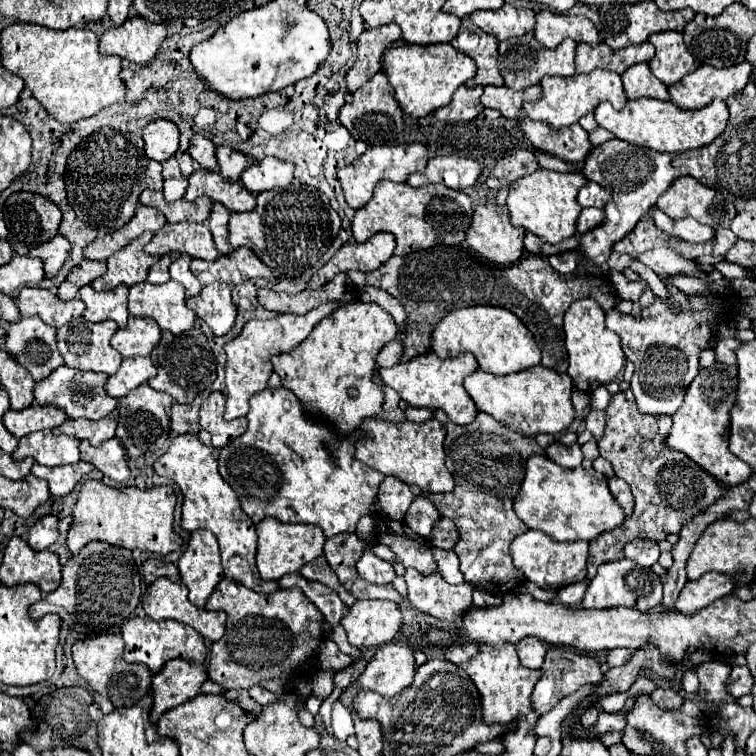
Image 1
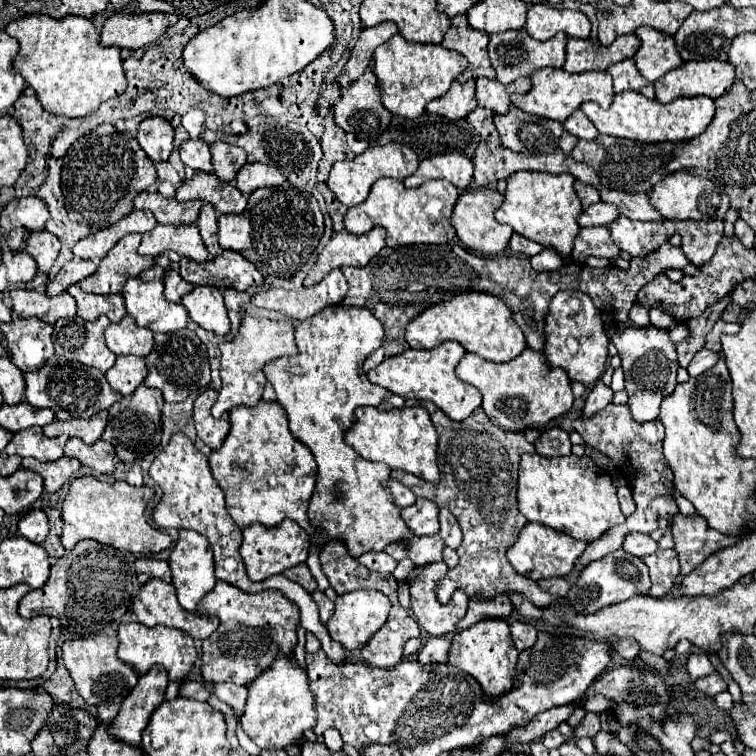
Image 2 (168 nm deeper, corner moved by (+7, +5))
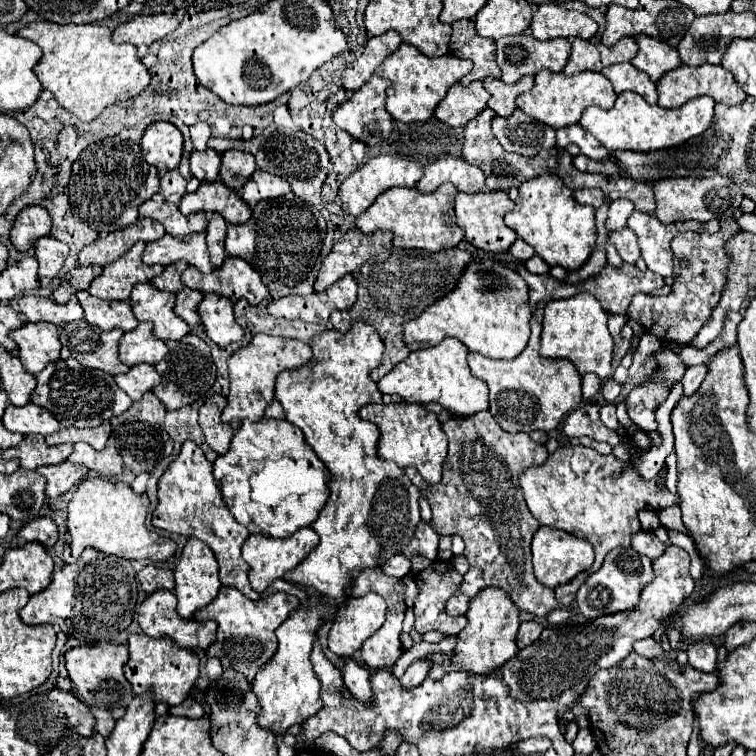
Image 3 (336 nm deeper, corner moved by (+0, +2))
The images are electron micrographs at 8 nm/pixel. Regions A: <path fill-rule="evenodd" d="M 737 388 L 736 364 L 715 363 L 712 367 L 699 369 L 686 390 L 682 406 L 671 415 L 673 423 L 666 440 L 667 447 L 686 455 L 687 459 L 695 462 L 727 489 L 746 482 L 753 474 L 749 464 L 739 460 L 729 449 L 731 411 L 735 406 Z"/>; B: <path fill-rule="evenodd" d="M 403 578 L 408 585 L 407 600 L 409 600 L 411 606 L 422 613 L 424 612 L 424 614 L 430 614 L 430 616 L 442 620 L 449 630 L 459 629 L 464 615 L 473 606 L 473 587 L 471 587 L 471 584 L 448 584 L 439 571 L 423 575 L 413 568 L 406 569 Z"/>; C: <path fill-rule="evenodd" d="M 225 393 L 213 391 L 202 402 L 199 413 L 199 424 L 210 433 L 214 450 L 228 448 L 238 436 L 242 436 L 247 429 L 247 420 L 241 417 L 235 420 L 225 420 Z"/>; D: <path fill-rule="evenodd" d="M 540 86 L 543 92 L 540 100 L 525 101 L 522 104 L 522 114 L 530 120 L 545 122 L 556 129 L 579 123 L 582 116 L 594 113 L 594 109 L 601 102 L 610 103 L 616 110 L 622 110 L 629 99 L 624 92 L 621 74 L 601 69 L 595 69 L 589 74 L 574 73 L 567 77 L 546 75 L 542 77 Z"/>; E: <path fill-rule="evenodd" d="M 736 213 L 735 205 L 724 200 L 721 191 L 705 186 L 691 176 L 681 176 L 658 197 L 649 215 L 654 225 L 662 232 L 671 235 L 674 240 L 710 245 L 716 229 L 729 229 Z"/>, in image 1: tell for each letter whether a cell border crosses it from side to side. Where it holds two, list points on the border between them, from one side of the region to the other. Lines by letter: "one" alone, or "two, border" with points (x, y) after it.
A: one
B: one
C: one
D: one
E: two, border (655, 207), (673, 218), (693, 218), (709, 226), (714, 231)

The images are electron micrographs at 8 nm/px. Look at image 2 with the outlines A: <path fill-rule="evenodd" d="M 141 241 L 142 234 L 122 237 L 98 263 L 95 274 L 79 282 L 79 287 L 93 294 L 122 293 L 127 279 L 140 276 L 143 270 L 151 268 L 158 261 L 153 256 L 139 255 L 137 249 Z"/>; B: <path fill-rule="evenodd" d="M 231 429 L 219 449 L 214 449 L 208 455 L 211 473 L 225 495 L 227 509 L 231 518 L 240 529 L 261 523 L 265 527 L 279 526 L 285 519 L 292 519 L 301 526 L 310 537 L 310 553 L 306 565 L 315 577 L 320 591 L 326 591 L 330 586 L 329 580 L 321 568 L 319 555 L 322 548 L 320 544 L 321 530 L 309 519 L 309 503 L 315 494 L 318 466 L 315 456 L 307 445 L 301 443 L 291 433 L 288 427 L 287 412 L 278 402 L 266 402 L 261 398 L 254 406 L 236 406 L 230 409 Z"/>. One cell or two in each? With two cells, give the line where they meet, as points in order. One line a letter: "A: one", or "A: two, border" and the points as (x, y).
A: one
B: one

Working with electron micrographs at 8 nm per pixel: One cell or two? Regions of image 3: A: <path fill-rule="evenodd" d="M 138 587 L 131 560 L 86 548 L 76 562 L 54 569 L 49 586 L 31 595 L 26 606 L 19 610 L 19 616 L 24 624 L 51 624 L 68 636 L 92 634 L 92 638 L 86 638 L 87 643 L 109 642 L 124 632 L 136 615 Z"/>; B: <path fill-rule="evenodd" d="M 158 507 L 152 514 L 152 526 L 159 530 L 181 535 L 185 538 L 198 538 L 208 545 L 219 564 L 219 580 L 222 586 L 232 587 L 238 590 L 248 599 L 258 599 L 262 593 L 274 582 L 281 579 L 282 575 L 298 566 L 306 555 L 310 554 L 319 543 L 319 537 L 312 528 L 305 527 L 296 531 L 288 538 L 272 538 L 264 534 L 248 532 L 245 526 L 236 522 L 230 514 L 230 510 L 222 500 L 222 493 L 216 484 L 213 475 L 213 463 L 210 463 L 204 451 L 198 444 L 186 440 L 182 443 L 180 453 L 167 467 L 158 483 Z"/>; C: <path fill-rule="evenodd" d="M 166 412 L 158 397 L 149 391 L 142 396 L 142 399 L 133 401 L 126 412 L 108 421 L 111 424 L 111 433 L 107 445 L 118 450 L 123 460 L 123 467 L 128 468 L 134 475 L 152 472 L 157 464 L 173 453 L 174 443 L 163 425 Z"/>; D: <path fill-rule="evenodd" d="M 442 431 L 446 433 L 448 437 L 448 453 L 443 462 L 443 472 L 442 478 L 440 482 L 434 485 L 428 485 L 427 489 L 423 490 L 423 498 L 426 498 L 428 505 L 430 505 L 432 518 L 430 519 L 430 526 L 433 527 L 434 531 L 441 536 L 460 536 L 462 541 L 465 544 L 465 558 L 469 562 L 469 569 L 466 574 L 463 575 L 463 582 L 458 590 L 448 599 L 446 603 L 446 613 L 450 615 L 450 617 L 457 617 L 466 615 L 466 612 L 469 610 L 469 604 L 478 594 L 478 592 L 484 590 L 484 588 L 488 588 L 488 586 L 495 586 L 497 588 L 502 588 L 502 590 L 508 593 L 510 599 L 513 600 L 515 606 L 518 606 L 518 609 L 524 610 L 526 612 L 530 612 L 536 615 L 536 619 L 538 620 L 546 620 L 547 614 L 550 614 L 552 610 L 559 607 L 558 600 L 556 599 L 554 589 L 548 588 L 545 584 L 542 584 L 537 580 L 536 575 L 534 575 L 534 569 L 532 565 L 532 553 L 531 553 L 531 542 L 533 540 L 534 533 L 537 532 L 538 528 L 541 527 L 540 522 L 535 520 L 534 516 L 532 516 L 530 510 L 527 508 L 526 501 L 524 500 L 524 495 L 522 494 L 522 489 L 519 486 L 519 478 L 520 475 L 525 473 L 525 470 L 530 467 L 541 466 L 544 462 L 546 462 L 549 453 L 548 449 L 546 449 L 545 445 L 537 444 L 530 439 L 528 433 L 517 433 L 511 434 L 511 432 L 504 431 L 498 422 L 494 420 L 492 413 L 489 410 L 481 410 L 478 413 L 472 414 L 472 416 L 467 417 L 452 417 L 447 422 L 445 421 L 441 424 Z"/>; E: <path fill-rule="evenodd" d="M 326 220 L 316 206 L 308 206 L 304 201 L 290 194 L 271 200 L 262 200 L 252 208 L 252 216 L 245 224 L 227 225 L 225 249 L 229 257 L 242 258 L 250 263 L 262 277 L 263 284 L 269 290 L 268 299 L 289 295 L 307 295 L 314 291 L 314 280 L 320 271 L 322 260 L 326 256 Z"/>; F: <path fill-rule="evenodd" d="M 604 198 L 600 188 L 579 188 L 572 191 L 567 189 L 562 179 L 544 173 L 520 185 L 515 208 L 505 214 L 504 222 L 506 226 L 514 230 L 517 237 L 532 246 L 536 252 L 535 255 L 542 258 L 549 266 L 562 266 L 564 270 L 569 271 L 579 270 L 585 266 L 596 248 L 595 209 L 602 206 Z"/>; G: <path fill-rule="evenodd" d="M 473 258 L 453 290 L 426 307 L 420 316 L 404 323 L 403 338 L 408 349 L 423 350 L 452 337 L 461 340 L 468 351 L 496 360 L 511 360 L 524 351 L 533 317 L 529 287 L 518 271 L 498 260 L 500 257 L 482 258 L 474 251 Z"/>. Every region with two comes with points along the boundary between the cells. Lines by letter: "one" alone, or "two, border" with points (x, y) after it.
A: one
B: two, border (250, 533), (241, 545), (240, 555), (248, 566), (247, 577), (251, 587), (259, 592)
C: one
D: one
E: one
F: two, border (573, 191), (572, 195), (576, 201), (590, 205), (594, 209)
G: one

